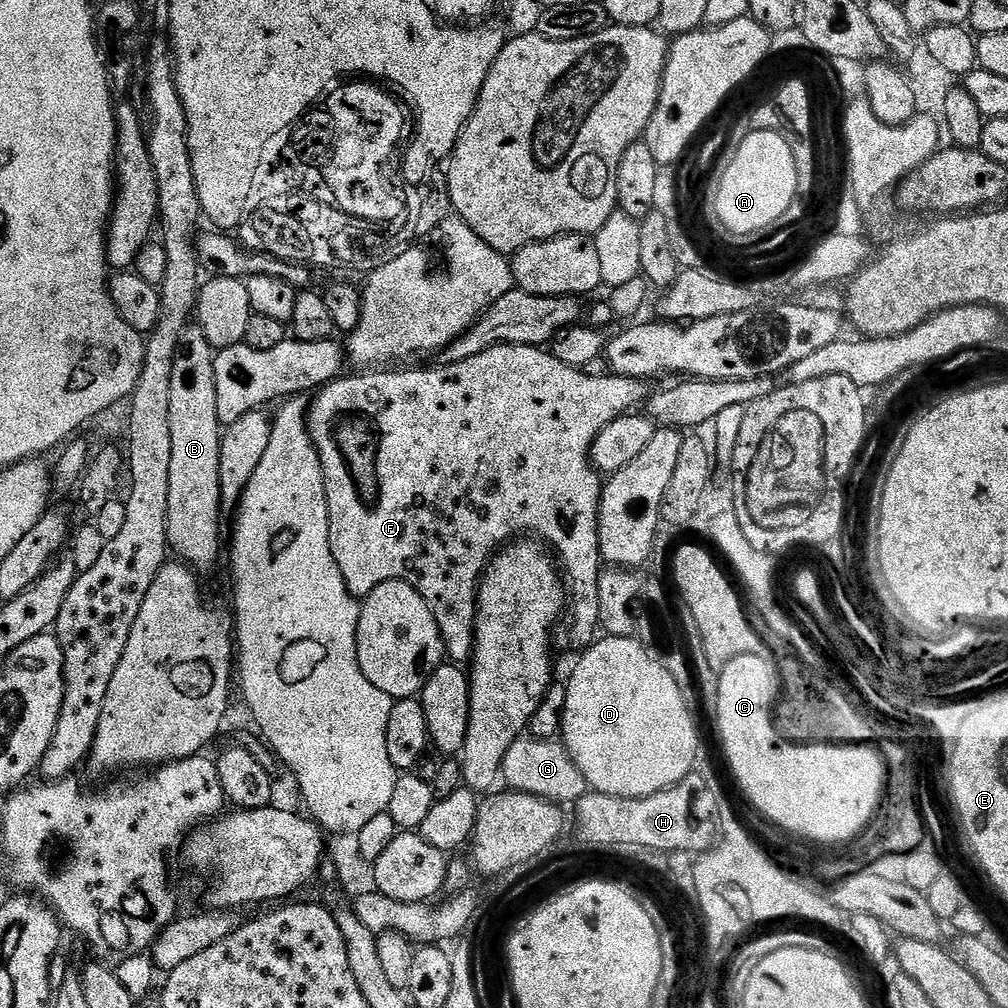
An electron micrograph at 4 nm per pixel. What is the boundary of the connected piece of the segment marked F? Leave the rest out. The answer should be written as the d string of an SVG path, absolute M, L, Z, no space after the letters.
M499 344L490 350L482 350L482 354L474 354L474 358L466 358L466 362L435 367L424 368L421 372L368 370L365 371L368 372L365 376L345 375L319 389L314 396L316 401L313 399L308 409L308 433L316 444L328 491L330 550L334 554L334 562L338 562L338 570L342 570L342 578L350 594L357 598L366 597L370 590L374 590L374 586L382 586L382 582L387 580L401 580L414 586L414 590L422 594L426 606L430 606L434 622L438 622L447 659L452 662L468 662L472 659L472 647L476 645L476 594L480 577L492 563L493 556L505 544L521 534L531 534L558 557L558 568L562 573L566 593L567 620L569 619L568 629L564 632L565 642L573 644L577 650L589 647L597 639L601 627L598 588L602 571L598 538L602 476L592 465L592 447L598 434L610 426L610 422L639 409L636 407L639 404L641 407L647 401L650 395L649 385L643 380L615 374L591 376L591 371L571 368L566 366L566 362L558 362L558 358L543 347L531 348L517 344Z

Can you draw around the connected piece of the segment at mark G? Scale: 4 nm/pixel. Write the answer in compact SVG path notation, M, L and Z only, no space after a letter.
M516 740L514 746L506 750L502 780L513 792L528 792L532 796L540 796L543 800L550 800L561 806L575 805L577 800L587 796L590 791L582 770L578 770L574 758L570 758L563 743L556 740Z

